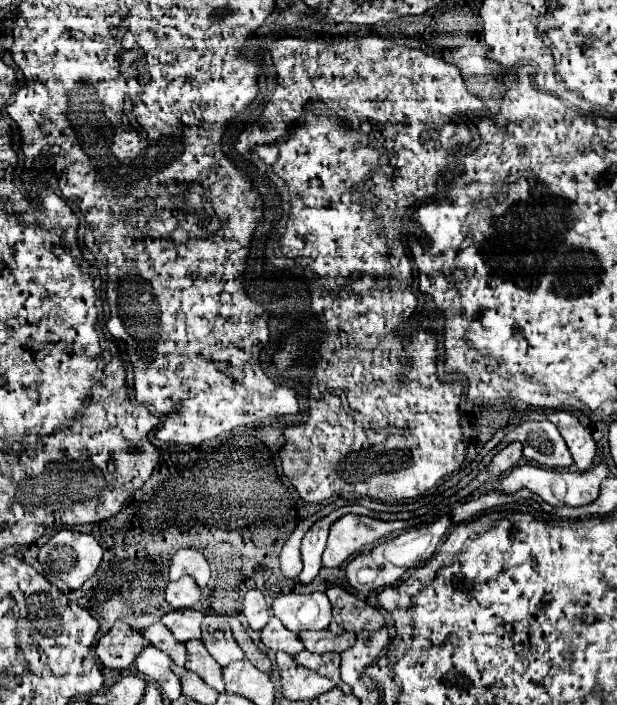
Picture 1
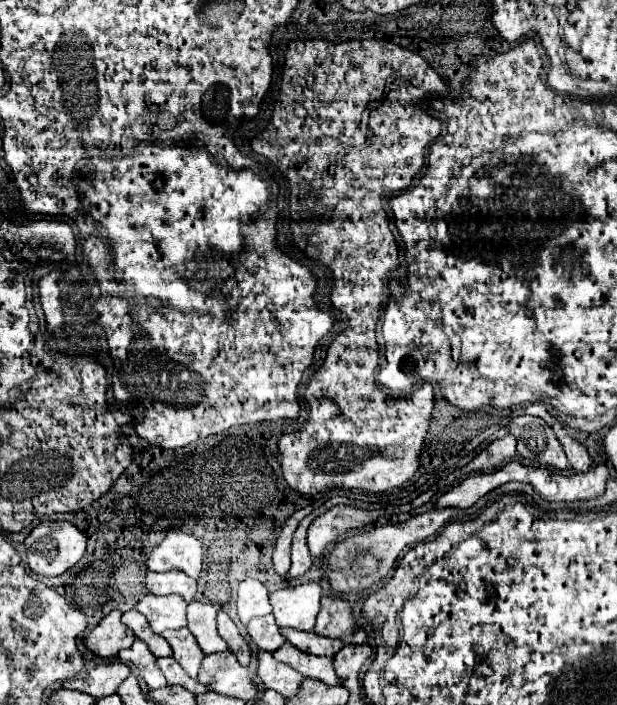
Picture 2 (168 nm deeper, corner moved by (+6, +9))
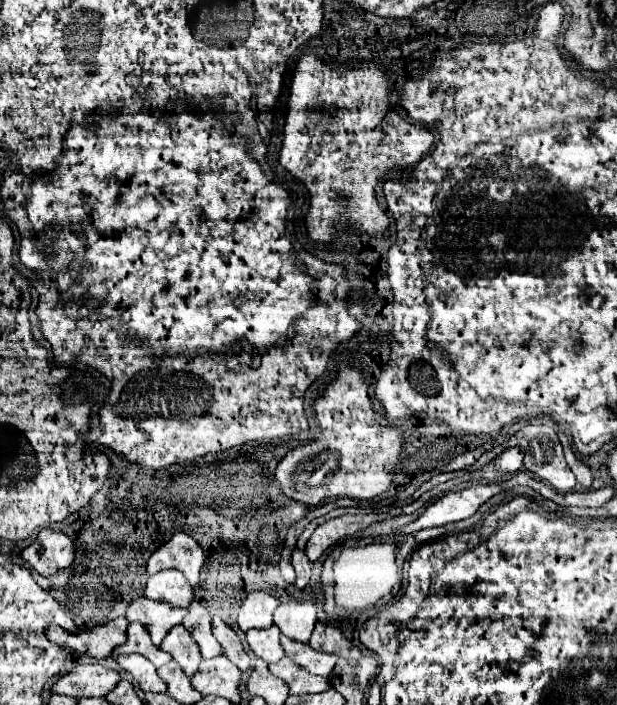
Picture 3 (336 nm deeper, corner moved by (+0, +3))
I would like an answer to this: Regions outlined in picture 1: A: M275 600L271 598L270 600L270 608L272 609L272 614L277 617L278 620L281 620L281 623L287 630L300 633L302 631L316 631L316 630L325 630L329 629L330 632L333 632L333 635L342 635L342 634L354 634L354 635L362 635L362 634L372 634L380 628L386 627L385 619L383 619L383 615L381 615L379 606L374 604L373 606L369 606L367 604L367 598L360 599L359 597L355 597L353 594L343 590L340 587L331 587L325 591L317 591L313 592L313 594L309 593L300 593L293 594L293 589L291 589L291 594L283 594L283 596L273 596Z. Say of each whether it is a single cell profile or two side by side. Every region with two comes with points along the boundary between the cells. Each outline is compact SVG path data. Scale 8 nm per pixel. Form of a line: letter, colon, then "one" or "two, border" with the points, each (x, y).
A: two, border (326, 592), (331, 605), (331, 619), (327, 626), (328, 628)

